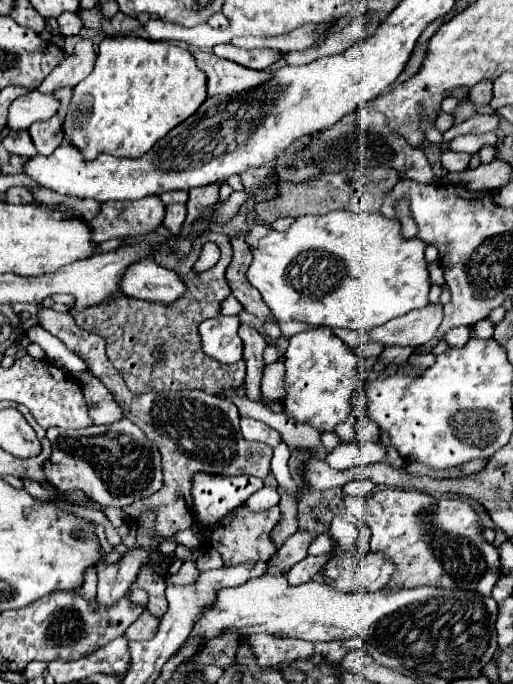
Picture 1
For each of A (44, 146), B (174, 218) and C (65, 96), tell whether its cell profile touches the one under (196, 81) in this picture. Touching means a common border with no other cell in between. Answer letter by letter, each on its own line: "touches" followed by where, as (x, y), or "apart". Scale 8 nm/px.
A: touches (63, 129)
B: apart
C: touches (68, 104)

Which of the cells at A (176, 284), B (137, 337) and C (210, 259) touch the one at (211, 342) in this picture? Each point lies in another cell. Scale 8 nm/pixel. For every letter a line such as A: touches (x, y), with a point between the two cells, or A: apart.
A: apart
B: touches (201, 343)
C: apart

